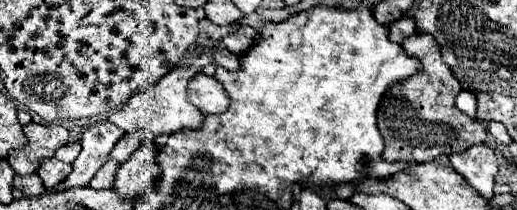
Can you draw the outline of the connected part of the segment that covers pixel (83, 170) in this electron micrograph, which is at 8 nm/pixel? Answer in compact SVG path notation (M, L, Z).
M111 121L85 128L81 135L81 153L73 163L73 173L51 191L61 191L67 187L87 187L93 175L109 161L109 153L123 137L123 133L125 131Z

